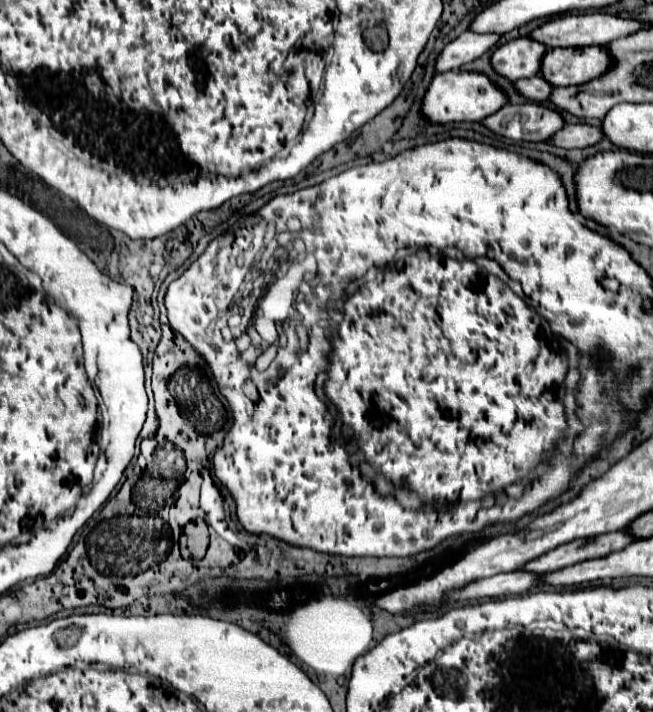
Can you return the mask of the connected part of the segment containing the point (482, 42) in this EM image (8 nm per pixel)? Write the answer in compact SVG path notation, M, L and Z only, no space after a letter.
M466 31L460 37L456 37L450 45L444 47L440 57L436 59L436 71L450 71L458 69L464 63L470 63L478 57L482 57L490 47L498 43L500 35L496 33L472 33Z

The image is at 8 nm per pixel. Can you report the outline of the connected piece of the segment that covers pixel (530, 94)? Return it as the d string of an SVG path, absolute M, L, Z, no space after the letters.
M540 75L538 77L528 77L528 79L520 79L518 83L516 83L516 87L518 87L518 91L524 95L524 97L528 97L528 99L532 99L532 101L536 101L536 103L546 103L548 99L550 99L550 95L552 95L552 91L554 91L554 85L550 85L546 79L542 79Z

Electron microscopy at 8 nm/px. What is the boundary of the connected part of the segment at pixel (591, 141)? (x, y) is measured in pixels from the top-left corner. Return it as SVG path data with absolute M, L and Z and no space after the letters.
M576 123L576 125L566 125L564 129L560 129L550 141L558 147L590 147L600 143L602 139L606 139L602 127L594 127L594 125L586 125L586 123Z

